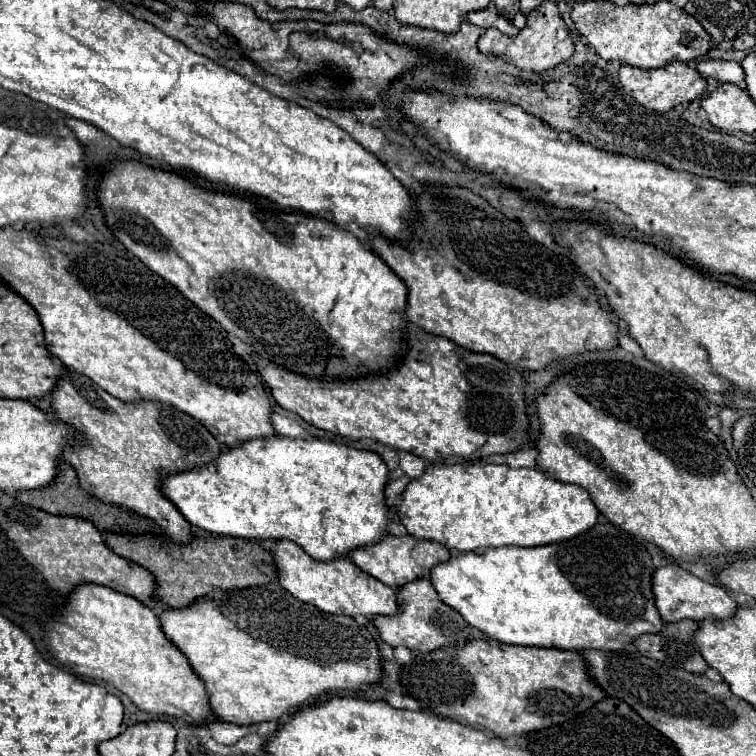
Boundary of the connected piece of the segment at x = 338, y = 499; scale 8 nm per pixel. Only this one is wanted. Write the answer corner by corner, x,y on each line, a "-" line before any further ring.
270,436
270,438
252,438
246,440
240,446
222,450
220,456
216,460
212,460
212,464
204,464
198,466
194,470
186,470
186,472
178,472
178,474
168,474
168,476
160,476
160,492
174,502
174,506
178,508
178,512
182,516
186,516
186,520
196,526
202,528
206,532
212,534
226,534
226,536
240,536
240,538
250,538
250,540
292,540
296,542
306,554
310,554
316,560
334,560
340,556
346,556
352,548
358,546
366,546
366,544
374,544
378,542
384,534
388,534
388,508
384,502
384,486
388,482
388,468
382,462
382,458
374,452
368,450
356,450
350,448
346,444
340,442
332,442
332,440
322,440
322,438
288,438
288,436

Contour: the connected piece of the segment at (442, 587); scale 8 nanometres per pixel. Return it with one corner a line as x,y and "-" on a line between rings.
600,518
594,528
576,536
576,540
548,544
548,548
478,548
452,554
448,562
432,568
430,582
444,604
498,642
560,650
622,650
640,634
660,632
662,628
662,618
654,606
652,572
654,564
648,548
632,534

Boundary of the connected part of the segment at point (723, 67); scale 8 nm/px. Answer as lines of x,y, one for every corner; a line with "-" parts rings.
702,60
698,66
698,72
702,78
716,78
718,82
730,82
740,88
746,88
744,84
744,70
734,60

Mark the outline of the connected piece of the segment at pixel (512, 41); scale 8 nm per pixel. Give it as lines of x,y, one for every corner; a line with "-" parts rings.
544,2
528,14
528,22
518,32
518,36
504,36
500,30
488,28
478,40
478,50
488,56
500,56
508,64
512,64
520,70
546,72
572,56
574,42
572,42
572,30
564,24
556,2

